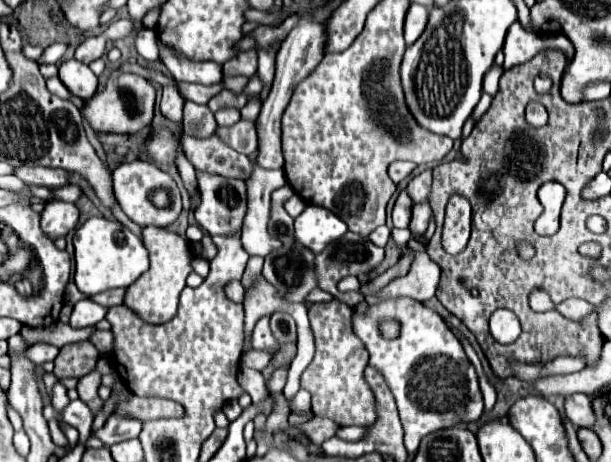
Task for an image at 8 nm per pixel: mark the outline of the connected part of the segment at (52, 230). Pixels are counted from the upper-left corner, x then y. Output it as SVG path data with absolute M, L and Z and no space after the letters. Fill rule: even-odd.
M49 201L41 213L41 227L45 235L51 239L67 235L71 229L77 227L77 221L79 221L79 209L75 207L75 203Z

